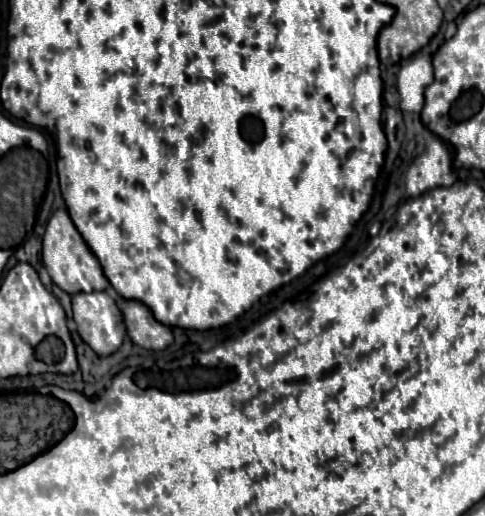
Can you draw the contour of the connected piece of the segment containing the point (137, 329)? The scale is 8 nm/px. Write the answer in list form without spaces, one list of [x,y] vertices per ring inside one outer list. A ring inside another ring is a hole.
[[[119,300],[129,338],[145,350],[163,350],[173,342],[169,326],[157,322],[151,310],[135,300]]]

